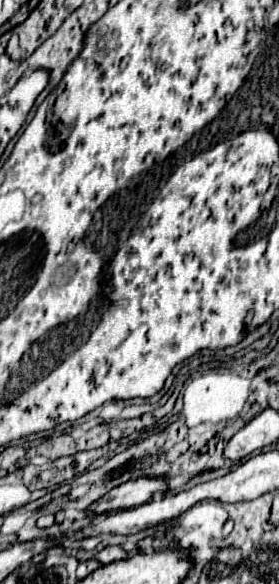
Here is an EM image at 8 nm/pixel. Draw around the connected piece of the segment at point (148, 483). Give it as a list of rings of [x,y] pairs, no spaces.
[[[139,477],[135,481],[127,481],[115,489],[111,489],[107,495],[103,495],[103,499],[97,499],[87,509],[87,513],[103,515],[103,513],[111,513],[111,511],[139,507],[163,491],[167,491],[167,483],[163,479]]]

